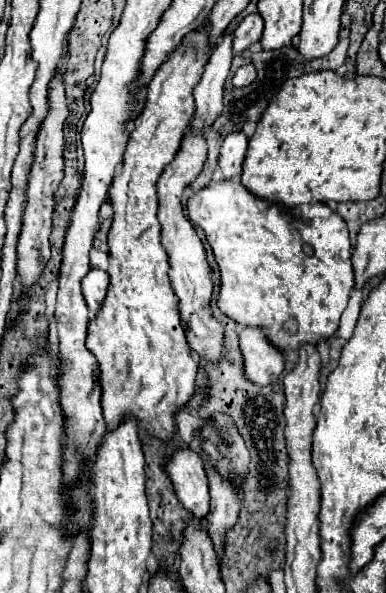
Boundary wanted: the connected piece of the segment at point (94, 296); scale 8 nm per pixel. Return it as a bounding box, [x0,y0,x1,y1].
[83,268,109,316]

